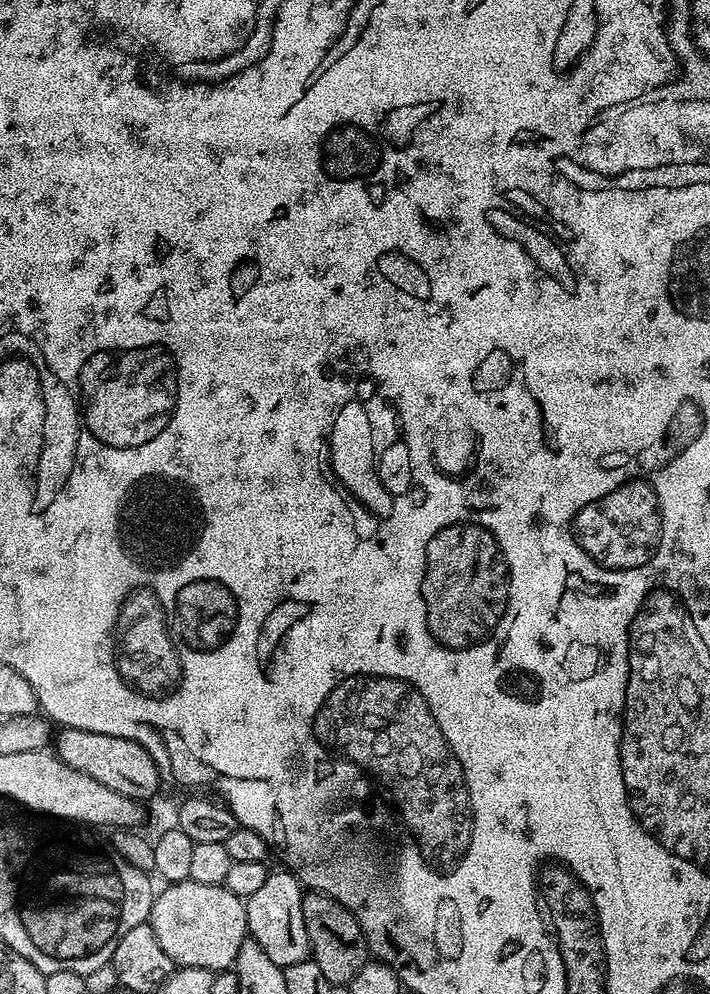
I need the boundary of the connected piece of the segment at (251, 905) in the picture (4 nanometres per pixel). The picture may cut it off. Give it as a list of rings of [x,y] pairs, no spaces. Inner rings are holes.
[[[269,871],[266,882],[255,894],[250,894],[244,909],[248,919],[248,934],[262,946],[262,950],[280,968],[286,969],[309,959],[306,922],[302,919],[302,902],[305,893],[293,872]]]

